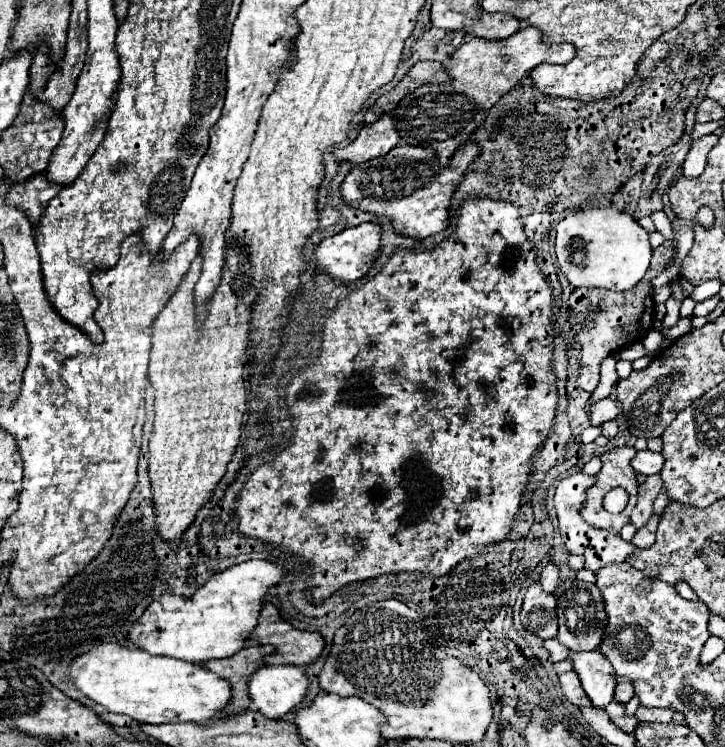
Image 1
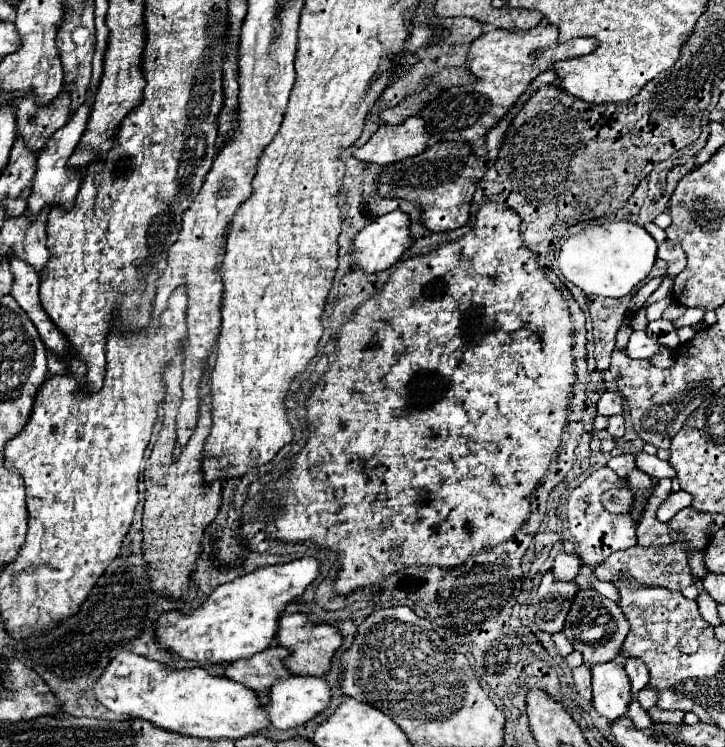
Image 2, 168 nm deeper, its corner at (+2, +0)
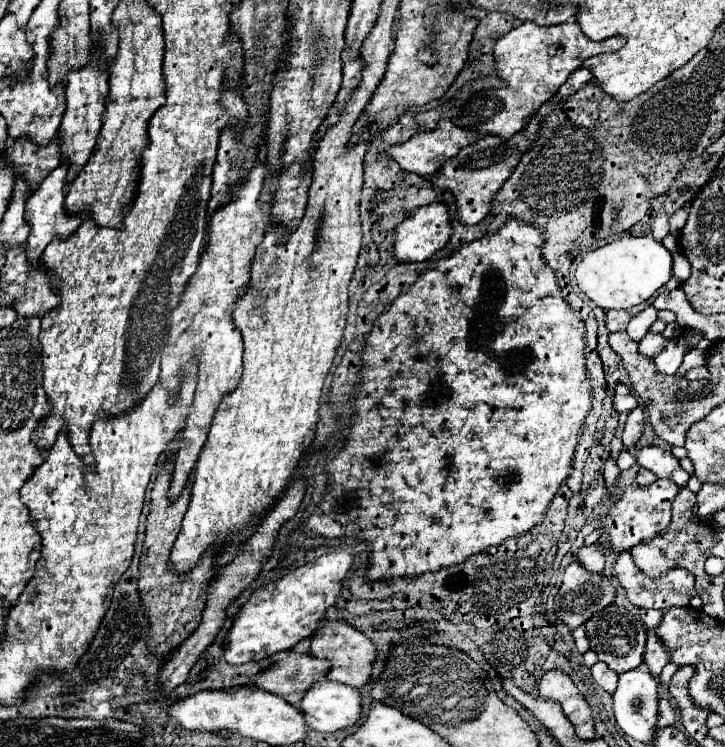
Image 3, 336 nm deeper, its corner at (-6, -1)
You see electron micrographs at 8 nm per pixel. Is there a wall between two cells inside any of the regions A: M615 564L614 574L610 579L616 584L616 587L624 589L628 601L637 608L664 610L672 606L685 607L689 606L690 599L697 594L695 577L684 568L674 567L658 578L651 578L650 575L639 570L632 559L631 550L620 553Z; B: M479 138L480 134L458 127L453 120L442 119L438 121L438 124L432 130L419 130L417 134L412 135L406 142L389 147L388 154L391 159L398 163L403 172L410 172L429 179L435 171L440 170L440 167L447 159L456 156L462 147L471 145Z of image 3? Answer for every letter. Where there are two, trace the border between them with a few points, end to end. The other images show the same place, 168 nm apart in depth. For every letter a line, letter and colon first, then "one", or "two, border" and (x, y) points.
A: one
B: one

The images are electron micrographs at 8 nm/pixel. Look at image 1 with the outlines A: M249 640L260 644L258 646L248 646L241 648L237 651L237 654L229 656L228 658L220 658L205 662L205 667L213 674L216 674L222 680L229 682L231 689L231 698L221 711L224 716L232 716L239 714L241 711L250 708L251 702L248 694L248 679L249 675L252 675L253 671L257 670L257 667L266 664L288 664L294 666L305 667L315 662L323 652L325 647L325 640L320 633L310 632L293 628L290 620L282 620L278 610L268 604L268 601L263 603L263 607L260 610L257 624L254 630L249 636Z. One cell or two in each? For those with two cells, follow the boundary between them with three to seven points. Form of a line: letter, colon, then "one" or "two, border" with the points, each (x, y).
A: two, border (260, 645), (269, 644), (272, 647), (272, 650), (262, 657), (263, 662)

